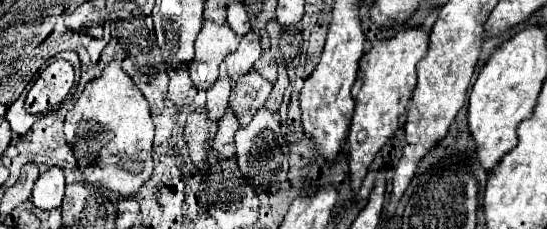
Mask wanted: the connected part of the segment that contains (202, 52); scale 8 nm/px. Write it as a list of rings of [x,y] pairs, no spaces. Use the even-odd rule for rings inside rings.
[[[211,21],[203,23],[203,29],[195,41],[195,57],[189,63],[189,75],[195,89],[207,91],[213,87],[219,65],[237,49],[237,43],[237,35],[233,35],[227,25],[217,25]]]

